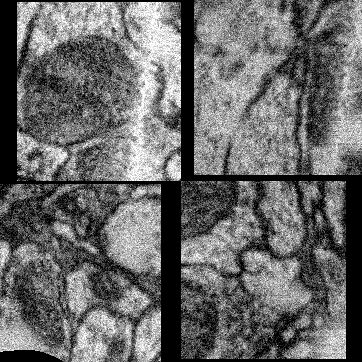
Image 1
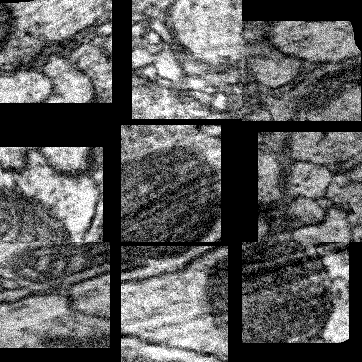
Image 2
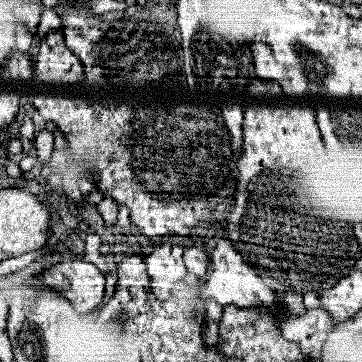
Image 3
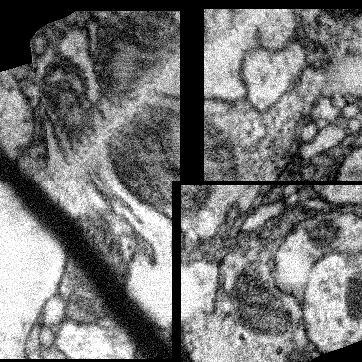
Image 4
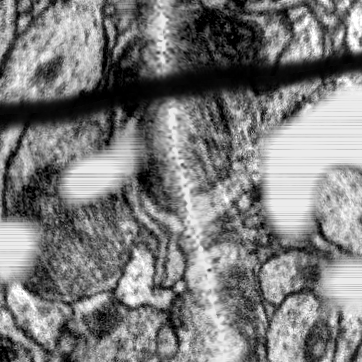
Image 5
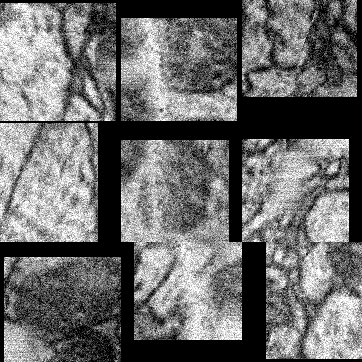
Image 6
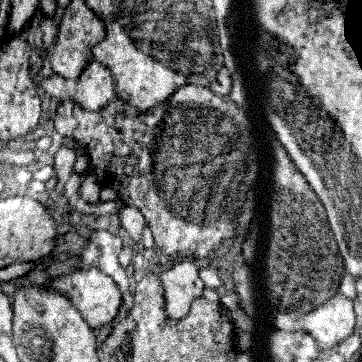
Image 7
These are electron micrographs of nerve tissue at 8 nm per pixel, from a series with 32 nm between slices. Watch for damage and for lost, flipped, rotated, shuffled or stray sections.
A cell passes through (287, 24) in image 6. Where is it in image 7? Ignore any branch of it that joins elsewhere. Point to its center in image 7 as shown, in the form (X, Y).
(78, 33)

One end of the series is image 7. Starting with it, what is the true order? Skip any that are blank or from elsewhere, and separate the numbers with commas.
7, 3, 2, 5, 4, 1, 6

